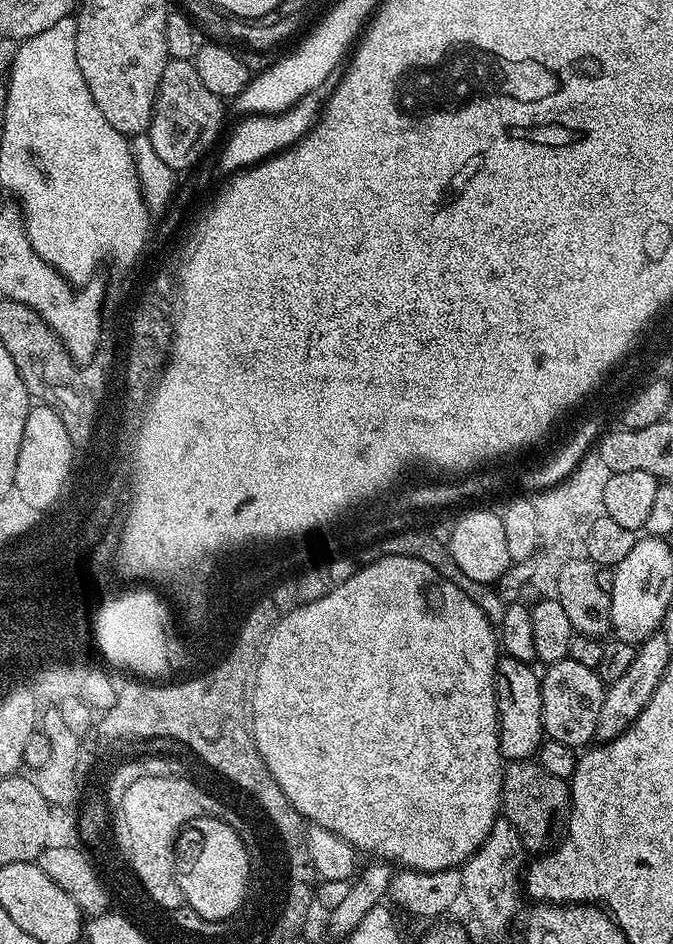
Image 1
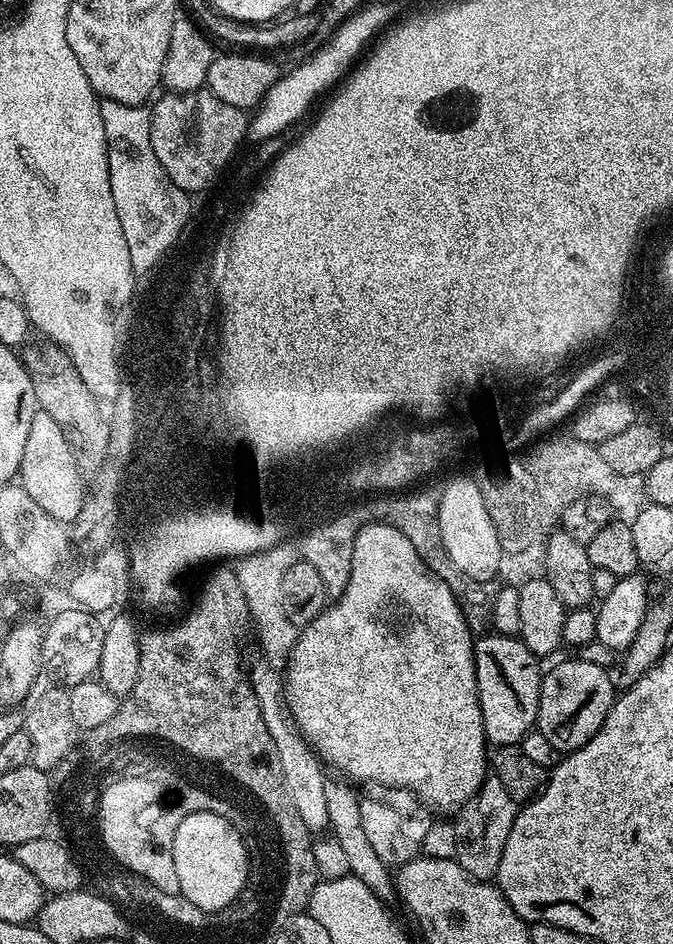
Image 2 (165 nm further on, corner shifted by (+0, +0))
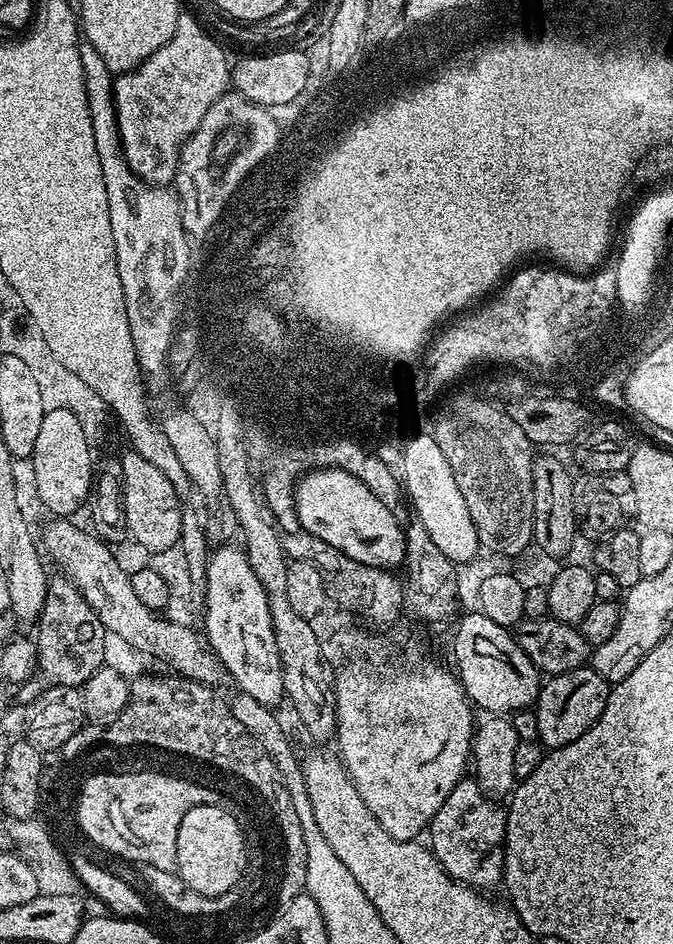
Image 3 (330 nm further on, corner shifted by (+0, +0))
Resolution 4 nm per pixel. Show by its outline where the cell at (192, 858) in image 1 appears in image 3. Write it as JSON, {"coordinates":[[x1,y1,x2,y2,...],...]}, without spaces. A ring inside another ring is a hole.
{"coordinates":[[194,806,178,826,176,872,198,894,220,892,236,879,243,863,243,845,236,824,215,806]]}

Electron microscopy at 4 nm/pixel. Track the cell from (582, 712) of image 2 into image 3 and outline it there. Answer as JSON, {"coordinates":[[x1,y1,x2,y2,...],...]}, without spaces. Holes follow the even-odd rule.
{"coordinates":[[590,666,570,670,569,673,548,676,543,681,540,695,537,696,534,711,538,718,539,743,545,749,561,748,586,734,598,722,602,710,606,710,609,681,602,678]]}

